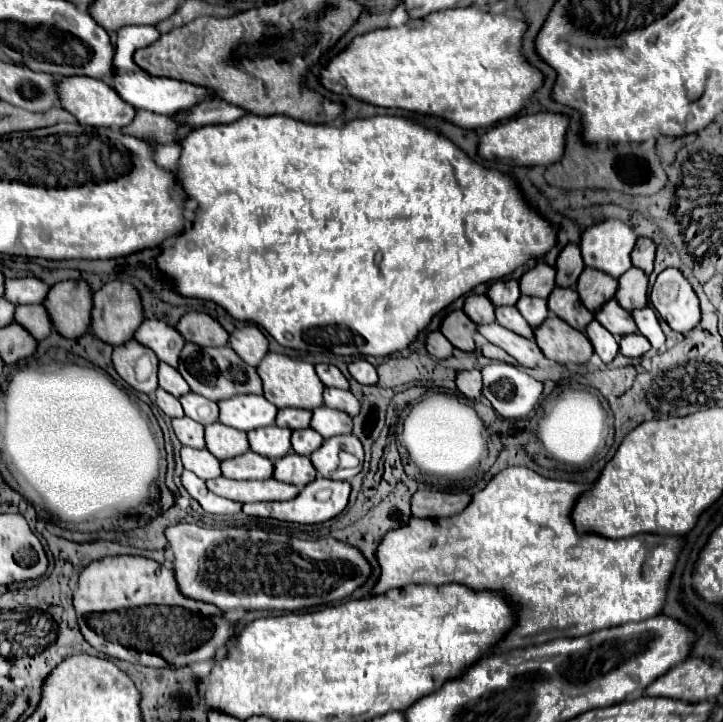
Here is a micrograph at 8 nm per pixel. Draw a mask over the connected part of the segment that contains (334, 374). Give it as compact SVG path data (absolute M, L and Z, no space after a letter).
M317 364L315 366L319 380L329 386L329 388L341 388L341 390L349 390L349 382L347 378L341 374L341 370L333 364Z

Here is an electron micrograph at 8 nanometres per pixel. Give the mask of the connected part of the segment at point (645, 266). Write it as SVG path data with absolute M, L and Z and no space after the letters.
M639 238L633 252L631 252L633 266L641 268L645 274L651 274L653 258L655 258L655 244L649 238Z

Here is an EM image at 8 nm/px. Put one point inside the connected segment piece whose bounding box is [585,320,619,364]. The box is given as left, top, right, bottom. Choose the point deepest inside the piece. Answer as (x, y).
(605, 345)

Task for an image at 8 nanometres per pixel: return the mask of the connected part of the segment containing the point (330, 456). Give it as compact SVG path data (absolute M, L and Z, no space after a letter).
M345 434L345 436L333 436L329 440L323 442L323 446L311 454L311 464L315 466L317 474L323 476L323 478L329 478L331 472L337 470L339 466L339 452L345 450L353 456L357 456L359 460L363 460L363 446L361 442L351 436L351 434Z

